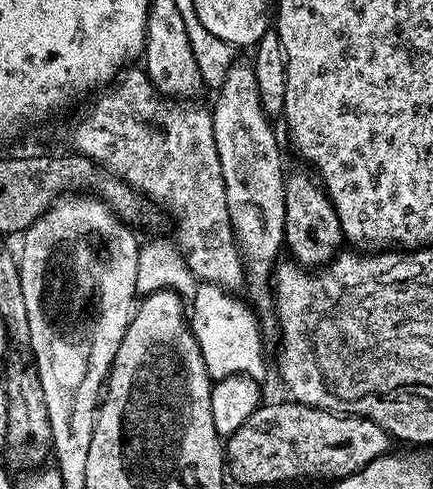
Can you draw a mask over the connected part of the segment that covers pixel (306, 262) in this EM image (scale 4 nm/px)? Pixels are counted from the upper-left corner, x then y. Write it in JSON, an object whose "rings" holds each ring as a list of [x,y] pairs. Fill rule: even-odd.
{"rings":[[[289,170],[284,177],[284,200],[286,217],[284,218],[284,241],[286,251],[299,266],[305,269],[323,269],[340,254],[346,240],[338,213],[330,201],[324,184],[311,170]]]}

